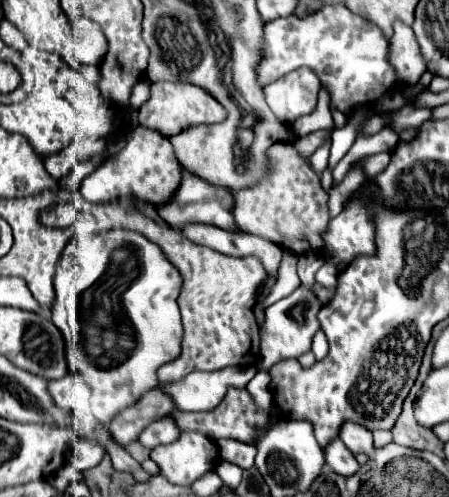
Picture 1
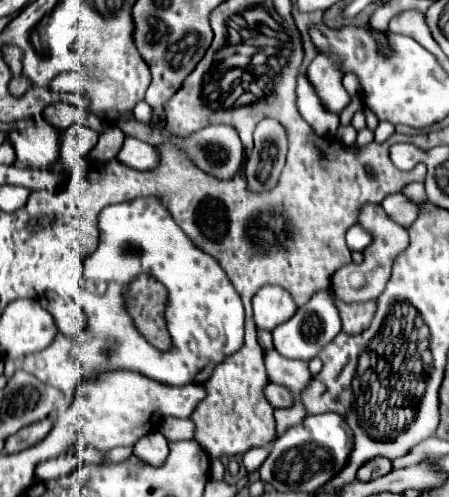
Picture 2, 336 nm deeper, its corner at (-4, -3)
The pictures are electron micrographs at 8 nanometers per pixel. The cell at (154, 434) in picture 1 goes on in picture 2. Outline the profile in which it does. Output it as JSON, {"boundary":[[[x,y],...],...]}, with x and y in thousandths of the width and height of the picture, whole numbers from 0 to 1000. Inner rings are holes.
{"boundary":[[[334,867],[298,895],[298,915],[316,920],[334,936],[361,936],[374,920],[374,883],[356,867]]]}

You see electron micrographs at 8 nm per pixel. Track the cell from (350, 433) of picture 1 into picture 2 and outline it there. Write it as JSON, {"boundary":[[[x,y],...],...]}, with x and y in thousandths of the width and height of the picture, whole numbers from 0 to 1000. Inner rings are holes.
{"boundary":[[[824,924],[824,932],[811,932],[797,944],[793,964],[797,968],[829,968],[829,964],[842,964],[842,960],[869,952],[869,948],[873,948],[873,928],[869,924]]]}

